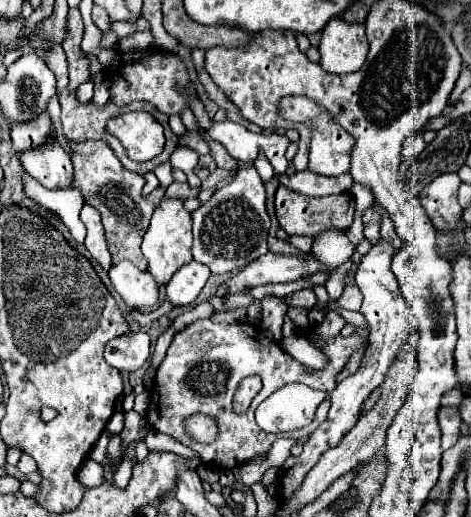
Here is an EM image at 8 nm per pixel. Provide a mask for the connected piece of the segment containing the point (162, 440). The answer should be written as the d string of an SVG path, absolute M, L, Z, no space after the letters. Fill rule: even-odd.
M151 429L144 438L147 448L154 452L174 452L184 458L196 459L198 454L189 447L181 444L179 441L171 438L168 435L154 431Z

